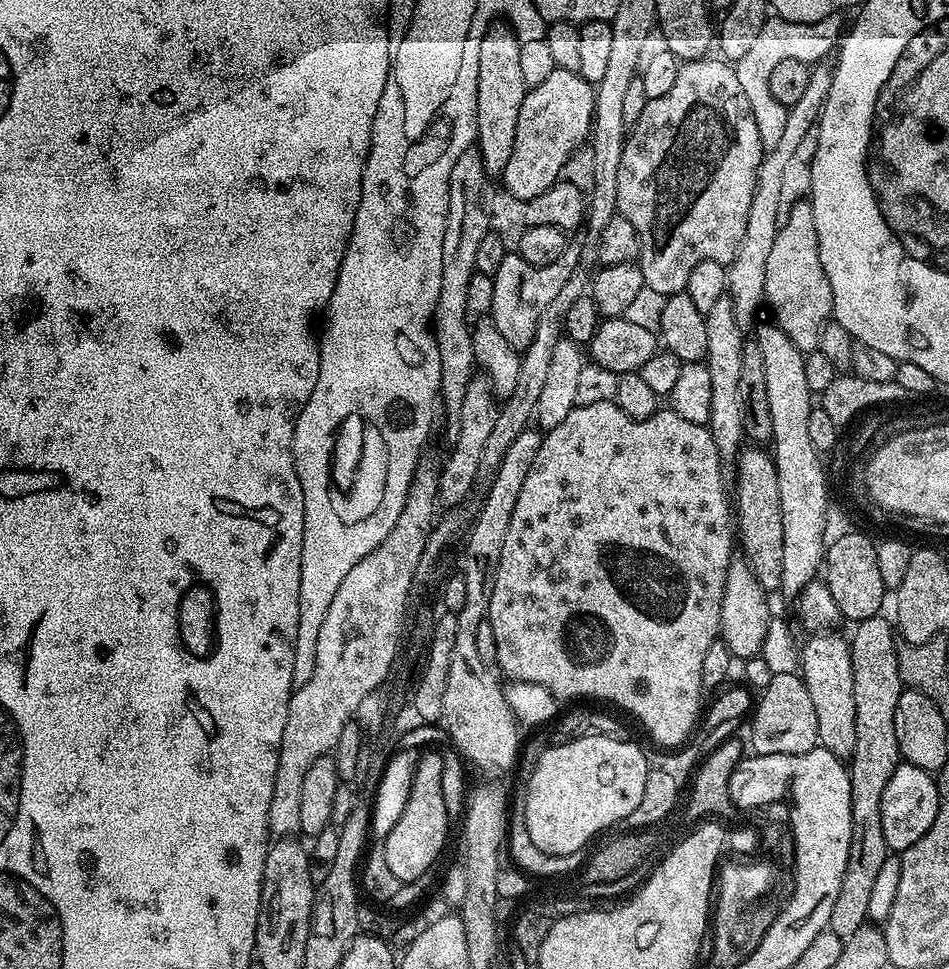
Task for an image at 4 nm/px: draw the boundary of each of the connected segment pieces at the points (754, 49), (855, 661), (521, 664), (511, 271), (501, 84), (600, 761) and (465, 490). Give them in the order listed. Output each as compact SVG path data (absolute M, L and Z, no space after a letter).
M833 14L813 24L769 18L762 26L762 31L758 33L758 39L750 45L749 52L735 60L738 83L741 84L746 99L750 101L750 110L754 110L754 123L758 126L758 138L762 138L765 152L774 150L774 146L778 146L788 117L788 105L778 102L778 98L770 94L770 74L774 74L774 66L778 66L778 62L787 60L797 60L811 66L816 61L825 59L829 55L828 51L831 48L833 51L842 38L846 28L844 18L843 15Z
M887 615L871 616L859 621L850 635L852 650L852 669L854 670L854 754L850 758L850 814L852 815L852 833L850 834L850 858L846 858L846 874L842 874L842 887L838 890L838 898L834 902L834 911L830 913L828 927L834 934L847 938L854 934L863 924L869 923L868 911L872 908L872 895L876 892L876 883L884 872L884 863L890 857L890 849L886 846L886 834L882 834L882 792L886 790L886 782L890 782L890 774L902 762L898 734L894 730L894 710L898 706L898 698L902 691L898 674L898 643L894 624Z
M599 400L590 406L578 406L566 414L566 419L558 422L558 426L547 429L543 433L538 454L530 465L530 474L526 474L526 482L522 482L522 490L518 494L518 502L514 505L514 514L510 514L510 530L506 530L506 542L502 542L502 554L498 558L496 572L492 576L492 593L490 594L490 606L487 619L494 630L494 642L496 643L495 667L508 675L509 681L521 680L522 682L534 682L538 686L544 686L552 695L561 701L572 700L575 696L593 696L596 700L609 700L620 708L625 708L654 739L659 747L664 750L679 749L689 738L692 727L697 726L698 717L701 715L700 692L705 691L702 682L702 661L706 659L706 650L720 635L720 615L722 614L722 594L726 590L726 574L734 559L734 512L730 507L730 496L724 493L724 472L720 469L722 457L720 451L714 446L714 438L707 427L694 422L686 422L678 413L671 410L658 410L649 420L631 420L618 405L610 400Z
M569 242L566 250L554 262L549 264L531 264L526 258L520 256L519 251L509 251L502 258L502 266L498 266L496 275L492 277L494 282L494 302L490 318L494 326L498 326L506 342L517 350L523 350L534 342L534 330L538 330L538 318L550 306L553 298L558 298L562 286L566 286L566 278L574 274L582 264L582 248L576 242Z
M493 23L489 27L482 38L482 46L478 46L478 110L476 111L475 147L479 148L482 164L486 166L488 175L493 178L503 177L506 162L510 162L510 154L514 154L514 134L518 134L518 110L522 110L524 95L529 90L528 83L522 79L520 60L522 41L516 37L511 27L499 23Z
M628 739L625 744L616 744L616 740L580 740L580 744L568 744L568 748L556 748L556 752L548 752L548 756L541 756L529 780L529 794L526 797L526 830L530 830L530 842L534 842L538 850L545 851L551 856L571 856L579 853L581 851L579 848L587 840L594 839L603 828L608 828L611 824L618 823L619 820L624 822L629 819L631 812L642 801L642 792L645 789L649 769L645 749L640 749L631 739Z
M477 374L466 386L466 396L463 399L461 410L461 426L458 438L450 444L452 453L448 461L443 461L440 470L439 503L444 506L460 506L464 499L472 492L472 487L478 483L478 462L482 462L482 449L486 446L486 437L494 427L494 418L498 411L498 397L492 390L492 383L487 375Z

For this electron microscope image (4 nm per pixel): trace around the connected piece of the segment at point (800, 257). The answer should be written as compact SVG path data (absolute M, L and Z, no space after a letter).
M811 199L797 201L781 223L766 262L764 298L766 308L772 311L771 319L800 352L807 354L819 349L822 330L833 319L832 295L826 270L822 270L822 258L818 254L818 230L814 230Z

